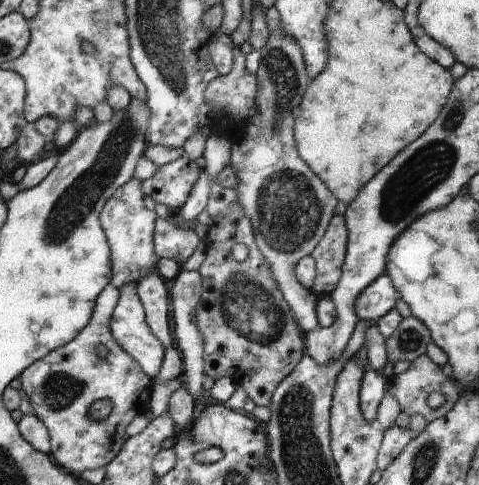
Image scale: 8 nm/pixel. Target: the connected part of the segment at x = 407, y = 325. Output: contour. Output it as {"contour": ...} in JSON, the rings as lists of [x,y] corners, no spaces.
{"contour":[[[415,316],[403,318],[399,327],[391,337],[386,338],[386,356],[392,365],[397,362],[412,362],[426,353],[426,348],[432,346],[430,331],[427,326]]]}

